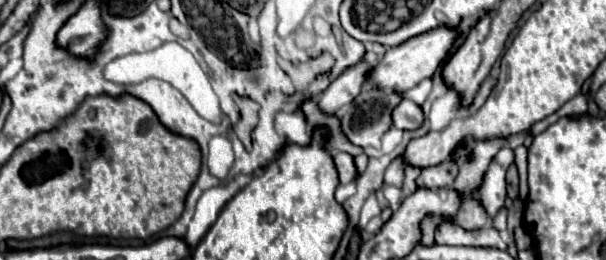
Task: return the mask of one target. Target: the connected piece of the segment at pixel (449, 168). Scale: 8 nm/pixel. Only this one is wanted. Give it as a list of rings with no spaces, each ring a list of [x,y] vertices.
[[[448,160],[440,166],[430,166],[420,172],[416,178],[418,188],[428,188],[428,190],[440,190],[440,188],[452,188],[454,178],[458,176],[458,166],[454,160]]]

